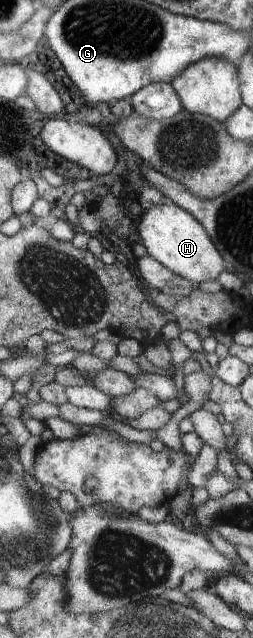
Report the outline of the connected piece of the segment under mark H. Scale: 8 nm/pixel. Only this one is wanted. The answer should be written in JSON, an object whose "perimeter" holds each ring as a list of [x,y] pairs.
{"perimeter":[[[162,203],[150,207],[138,220],[137,232],[148,254],[191,283],[214,280],[226,266],[204,227],[179,204]]]}

